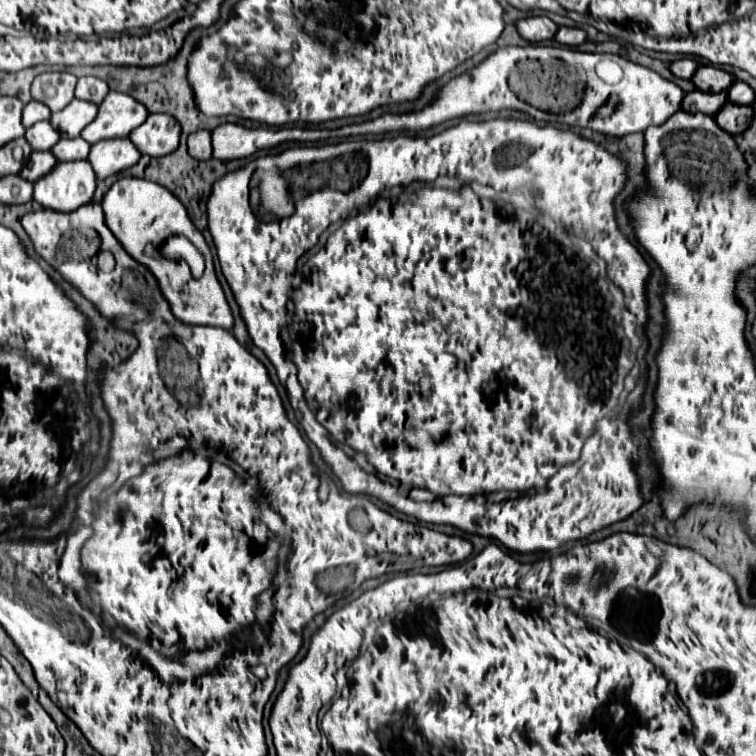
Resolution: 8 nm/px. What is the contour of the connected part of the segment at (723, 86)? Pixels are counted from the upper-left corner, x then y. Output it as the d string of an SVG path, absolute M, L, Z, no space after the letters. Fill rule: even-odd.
M702 65L694 73L692 81L694 81L696 89L700 89L700 91L720 93L720 91L726 91L736 79L734 79L732 73L728 73L724 69L718 69L718 67L712 67L712 65Z

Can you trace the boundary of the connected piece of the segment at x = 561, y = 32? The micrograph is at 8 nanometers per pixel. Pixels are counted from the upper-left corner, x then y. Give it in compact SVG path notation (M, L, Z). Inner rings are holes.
M560 27L554 39L558 43L562 43L562 45L576 47L576 45L580 45L580 43L586 41L586 31L580 29L580 27Z

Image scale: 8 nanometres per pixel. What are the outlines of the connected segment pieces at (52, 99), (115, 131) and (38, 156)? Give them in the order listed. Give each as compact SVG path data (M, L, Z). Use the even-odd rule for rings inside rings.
M68 71L42 73L32 83L32 99L42 101L50 107L50 111L60 111L74 99L74 87L76 75Z
M110 91L100 103L96 119L82 129L82 137L88 143L98 143L114 137L128 137L132 129L142 125L148 117L148 109L134 97Z
M32 151L28 161L24 163L24 169L20 171L20 177L34 183L42 175L46 175L54 165L56 165L56 157L52 155L52 151Z

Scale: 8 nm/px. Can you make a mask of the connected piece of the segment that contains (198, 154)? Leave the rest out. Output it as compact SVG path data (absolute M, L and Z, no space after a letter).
M196 131L192 137L188 137L188 153L190 157L198 161L212 159L212 143L210 143L210 131Z

